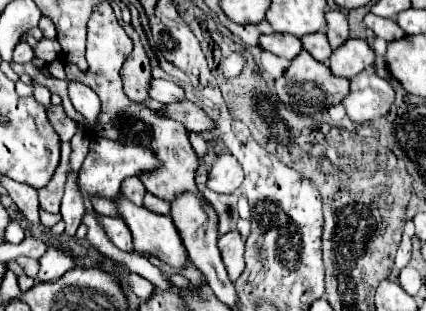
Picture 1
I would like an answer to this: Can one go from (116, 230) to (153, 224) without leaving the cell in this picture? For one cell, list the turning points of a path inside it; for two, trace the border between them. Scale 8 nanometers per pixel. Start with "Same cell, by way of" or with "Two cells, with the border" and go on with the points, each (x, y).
Two cells, with the border (119, 216), (123, 219), (123, 222), (126, 223), (128, 229), (130, 230), (130, 233), (132, 234), (133, 252)

